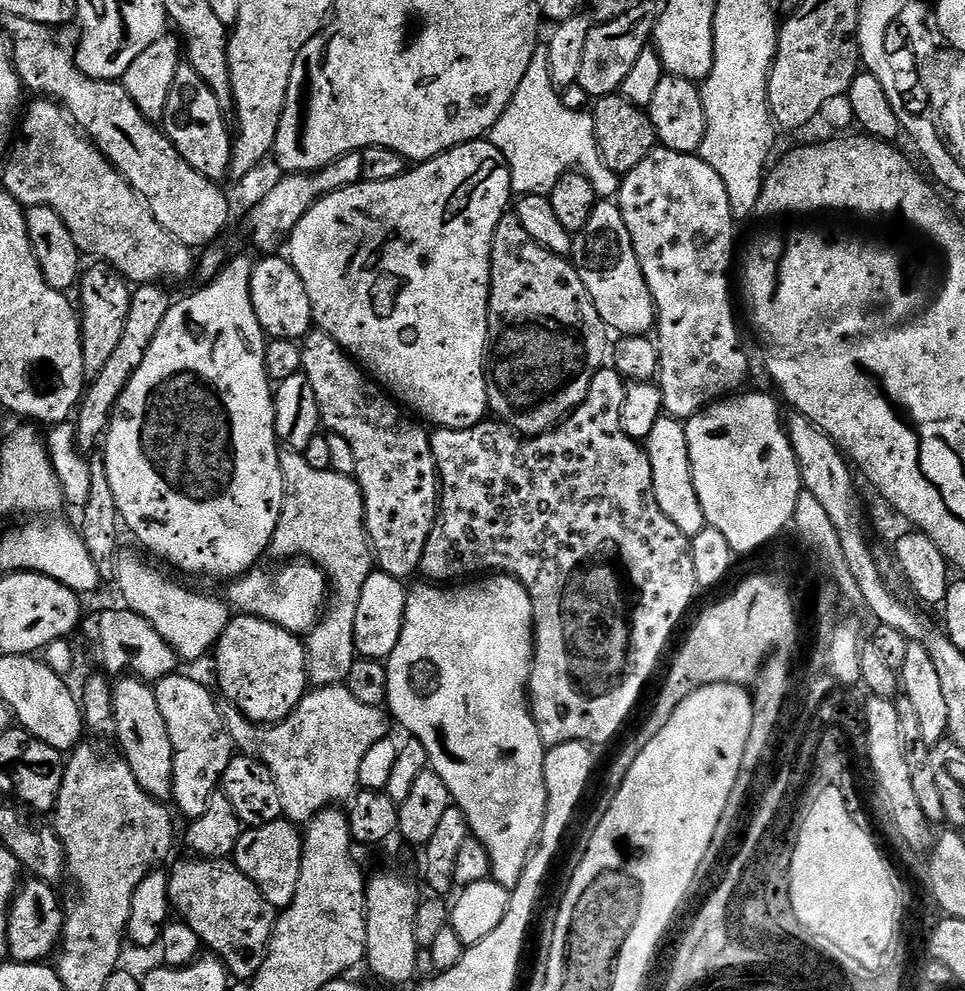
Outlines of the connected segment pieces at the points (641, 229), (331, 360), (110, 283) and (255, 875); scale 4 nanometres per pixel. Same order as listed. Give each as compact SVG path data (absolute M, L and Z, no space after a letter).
M655 147L650 154L646 154L646 158L642 158L642 162L638 162L638 166L634 166L634 170L623 173L620 181L620 190L618 193L618 203L622 210L622 222L626 222L626 230L630 230L630 242L634 242L634 254L638 254L638 266L642 266L642 278L646 278L646 286L650 290L650 294L654 298L654 306L656 307L656 327L654 329L654 343L657 353L660 357L660 367L658 369L658 387L662 394L662 402L664 403L665 413L669 416L675 416L681 422L687 422L698 413L709 408L710 405L717 403L733 394L739 393L745 387L744 379L748 376L748 356L740 349L740 332L736 329L736 312L732 309L732 284L734 288L734 256L732 260L732 251L736 248L736 228L738 228L737 221L732 218L732 211L730 210L730 198L726 194L726 182L722 182L722 178L715 172L714 166L710 166L698 154L691 152L675 152L669 148Z
M313 330L304 337L301 347L302 374L314 386L314 398L318 398L321 425L331 435L346 438L356 463L356 484L364 499L364 525L372 544L374 564L377 569L394 578L407 581L408 576L420 572L422 550L434 530L440 498L440 473L436 471L436 459L432 453L432 438L419 428L411 415L393 397L385 394L380 385L373 382L343 348L330 338L330 334Z
M93 263L93 268L85 267L78 281L80 304L78 300L78 315L80 318L80 337L82 338L82 362L84 363L85 381L91 382L102 374L106 362L118 350L118 342L122 339L122 330L126 330L126 314L130 314L130 302L133 289L129 281L125 280L115 268L103 263Z
M287 818L274 822L266 822L266 826L258 826L241 831L234 862L258 890L262 890L262 898L270 902L273 908L283 910L294 902L294 894L298 890L298 874L302 870L302 854L304 838L301 829Z

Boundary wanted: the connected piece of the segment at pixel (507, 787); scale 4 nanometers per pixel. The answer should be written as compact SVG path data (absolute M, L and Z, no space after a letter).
M488 574L471 582L460 582L455 586L437 586L432 582L420 582L417 588L408 588L408 601L402 634L398 638L398 646L394 646L394 654L386 661L388 670L387 711L391 719L396 720L408 731L413 740L426 746L428 763L431 771L440 775L446 782L446 790L450 790L452 803L462 810L468 823L471 835L486 846L486 854L490 854L492 863L491 879L496 880L503 888L513 889L518 886L518 878L522 878L522 870L528 865L529 858L537 844L540 843L542 826L546 818L548 795L546 794L546 778L544 777L544 753L546 751L542 738L538 734L538 726L532 717L530 697L528 695L528 679L532 669L532 649L534 647L534 629L532 626L532 603L530 594L515 578L507 574Z

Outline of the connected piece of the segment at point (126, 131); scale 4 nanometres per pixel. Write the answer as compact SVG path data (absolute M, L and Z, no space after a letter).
M17 16L7 17L6 23L12 62L25 89L61 105L72 117L72 123L100 149L112 167L127 178L128 185L146 201L156 221L178 238L178 242L193 250L215 245L228 224L228 196L220 189L223 187L198 174L194 166L180 157L168 135L134 106L123 83L95 80L77 68L75 55L52 41L53 29L49 25Z

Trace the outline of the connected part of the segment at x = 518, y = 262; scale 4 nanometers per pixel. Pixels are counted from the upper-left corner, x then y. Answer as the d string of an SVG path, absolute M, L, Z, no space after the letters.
M505 214L498 222L498 230L494 230L492 235L492 285L488 295L488 350L486 353L486 363L484 365L484 377L488 380L488 410L489 413L499 423L506 428L511 428L513 432L527 438L529 436L541 436L543 432L548 432L556 427L570 413L581 404L590 390L590 382L594 374L605 367L607 358L610 356L610 344L608 348L608 336L610 329L602 322L582 278L576 273L576 267L572 265L571 259L556 256L549 248L542 247L526 230L522 230L522 222L514 214Z

